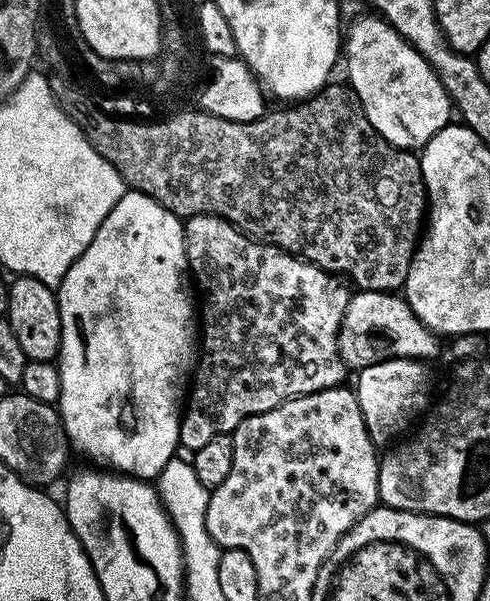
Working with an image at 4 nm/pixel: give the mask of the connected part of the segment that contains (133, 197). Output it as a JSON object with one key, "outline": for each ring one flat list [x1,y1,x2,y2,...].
{"outline":[[125,192,121,196,121,200,117,200,117,204,109,212,109,216,105,216,105,220,101,224,101,228,97,228,97,232,93,236,93,240,89,244,89,248,85,248,83,255,77,259,69,268,69,272,65,272,63,283,57,288,57,297,59,300,59,311,61,312,61,348,59,349,59,357,57,365,59,367,59,375,61,376,61,396,57,403,59,418,63,422,63,427,67,433,67,441,72,451,80,450,87,458,92,458,92,463,98,464,103,468,110,468,112,471,128,475,132,478,140,480,155,480,165,468,165,464,169,464,171,458,176,457,179,445,179,420,181,417,181,407,185,402,185,387,192,381,195,368,197,365,197,355,201,350,201,326,197,321,197,294,193,289,193,275,187,265,187,239,183,237,184,223,173,212,166,210,161,204,157,204,157,200,153,200,144,194,136,194,134,192]]}

